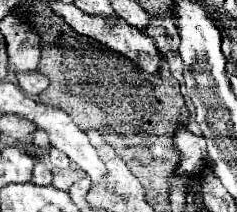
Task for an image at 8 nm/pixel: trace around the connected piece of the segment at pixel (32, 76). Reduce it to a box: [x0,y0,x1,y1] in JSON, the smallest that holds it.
[17,71,49,95]

